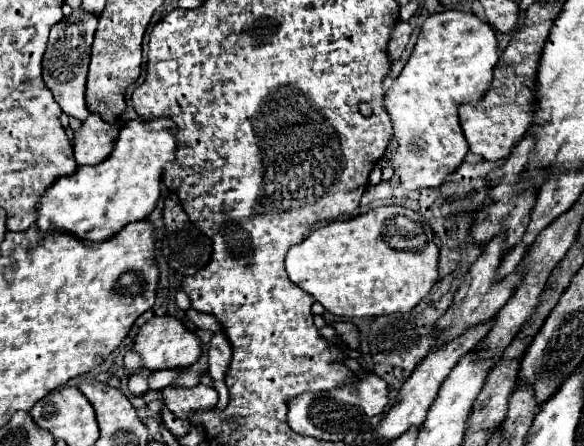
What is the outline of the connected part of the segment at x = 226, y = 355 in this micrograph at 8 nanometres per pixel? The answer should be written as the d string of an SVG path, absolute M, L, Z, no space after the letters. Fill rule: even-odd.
M214 333L208 357L210 357L210 369L208 369L208 373L210 373L212 381L214 381L214 389L220 395L216 411L222 411L222 409L226 409L226 405L230 401L230 393L228 393L228 387L224 383L224 377L226 377L226 369L228 369L228 365L232 361L232 347L226 341L224 333Z

